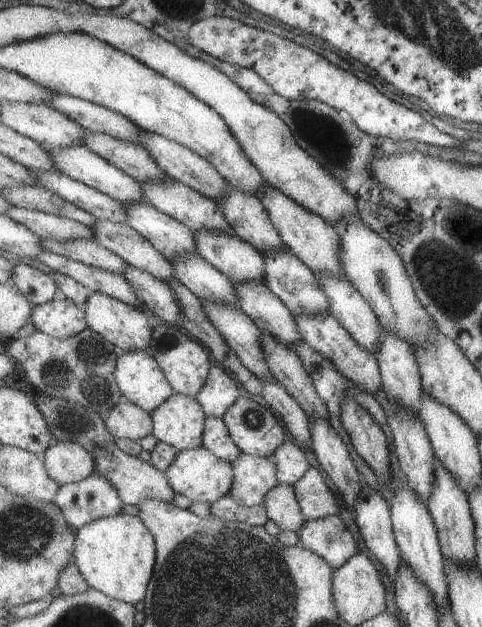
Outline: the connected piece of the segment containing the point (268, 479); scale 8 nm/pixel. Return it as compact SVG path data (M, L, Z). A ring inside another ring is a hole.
M243 454L234 467L234 485L230 495L238 505L248 507L264 504L268 493L279 484L278 467L268 457Z

